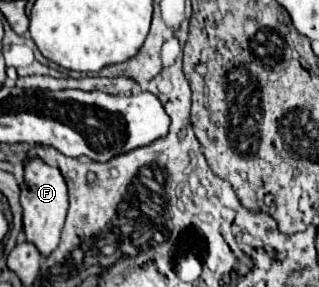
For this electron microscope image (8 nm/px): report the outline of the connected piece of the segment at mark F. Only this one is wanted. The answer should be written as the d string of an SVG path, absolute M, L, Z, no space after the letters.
M33 157L25 165L25 177L23 177L23 187L21 187L21 207L23 207L23 225L25 225L25 235L27 241L35 243L41 255L49 255L57 245L65 221L69 205L69 193L67 193L67 181L61 175L57 167L47 165L43 159Z

